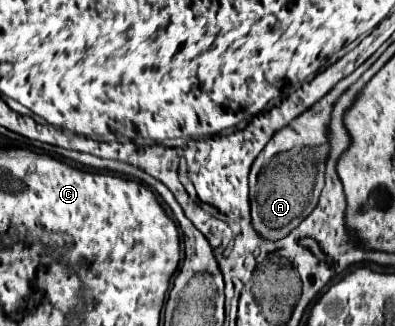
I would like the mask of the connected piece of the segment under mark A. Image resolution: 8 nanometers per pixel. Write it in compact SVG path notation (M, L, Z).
M371 55L359 69L349 77L341 79L323 99L319 99L305 113L295 117L287 127L279 129L265 149L257 155L249 171L249 201L251 201L251 225L263 239L283 239L287 237L317 205L319 193L325 183L325 157L329 151L327 123L331 117L331 107L339 95L353 85L379 55Z

